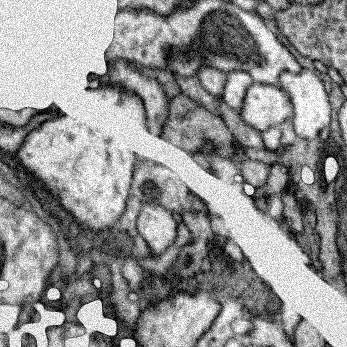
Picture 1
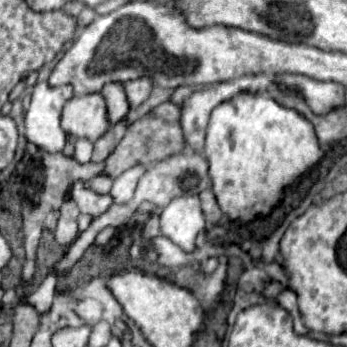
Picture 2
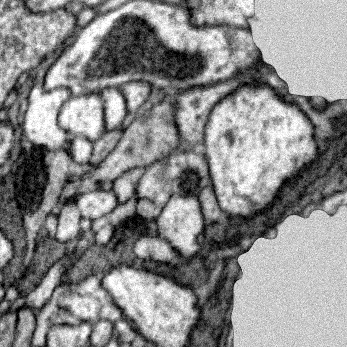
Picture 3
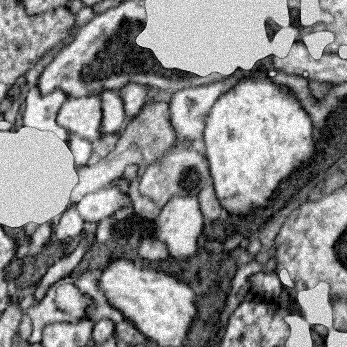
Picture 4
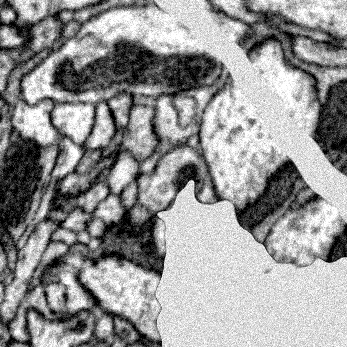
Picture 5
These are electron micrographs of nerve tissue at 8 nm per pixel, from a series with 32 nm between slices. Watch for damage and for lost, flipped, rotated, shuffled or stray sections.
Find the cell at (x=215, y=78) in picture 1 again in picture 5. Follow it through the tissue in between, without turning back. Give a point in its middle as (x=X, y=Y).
(x=120, y=106)

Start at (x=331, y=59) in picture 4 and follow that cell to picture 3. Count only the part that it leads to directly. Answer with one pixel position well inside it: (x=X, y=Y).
(x=148, y=41)

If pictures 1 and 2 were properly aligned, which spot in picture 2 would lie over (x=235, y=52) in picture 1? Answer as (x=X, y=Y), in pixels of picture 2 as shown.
(x=116, y=58)

